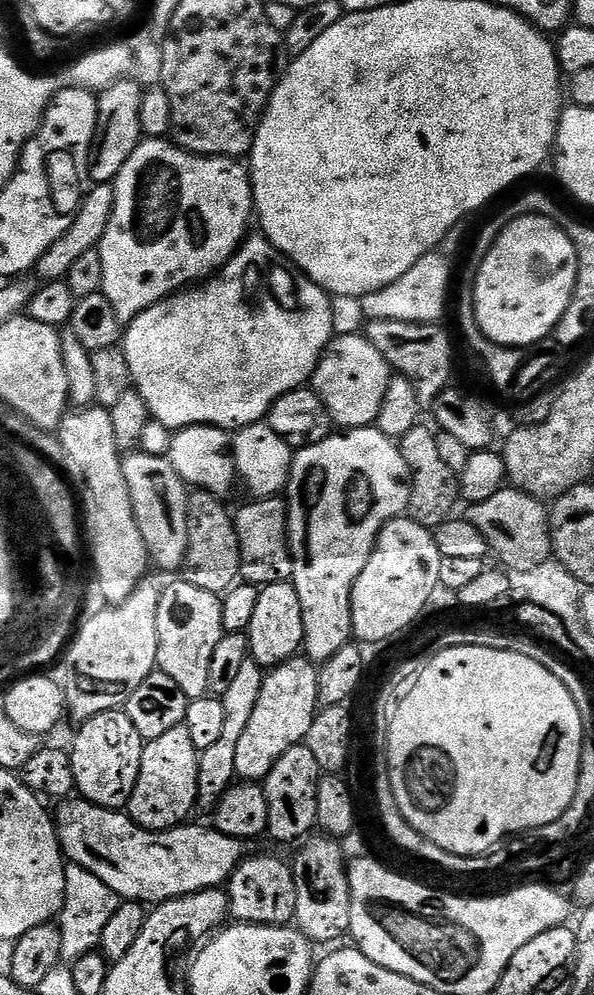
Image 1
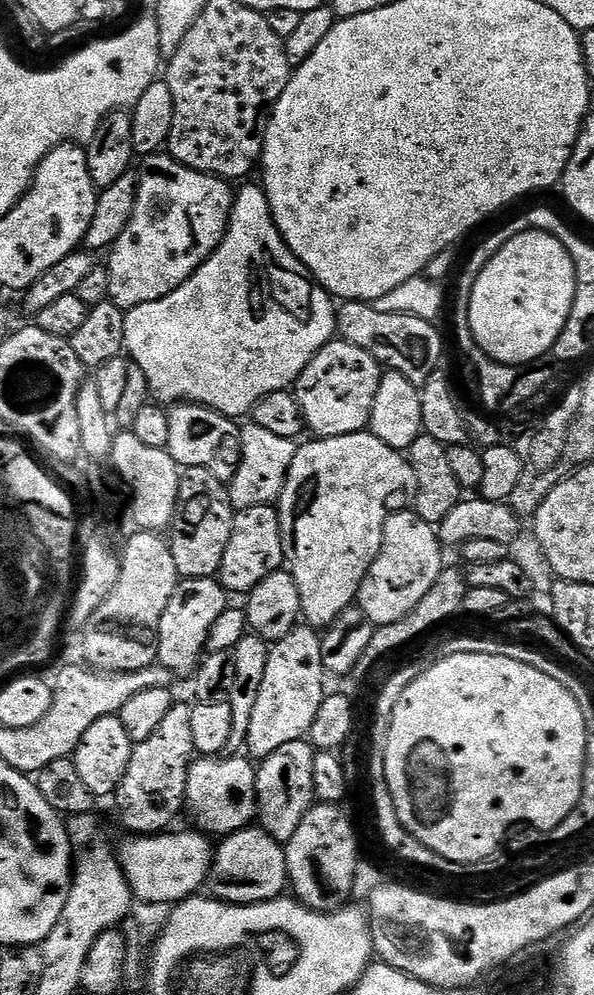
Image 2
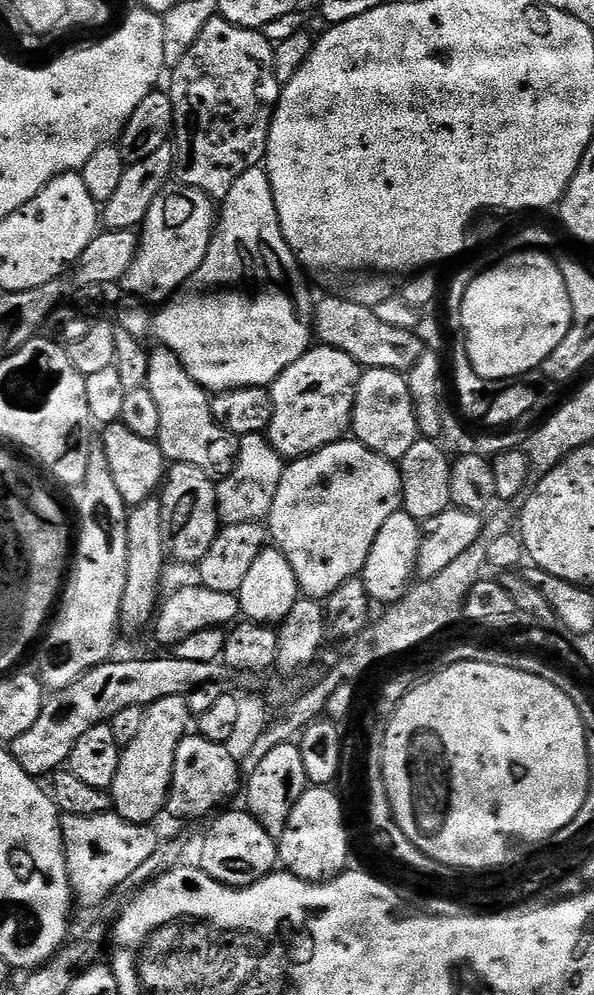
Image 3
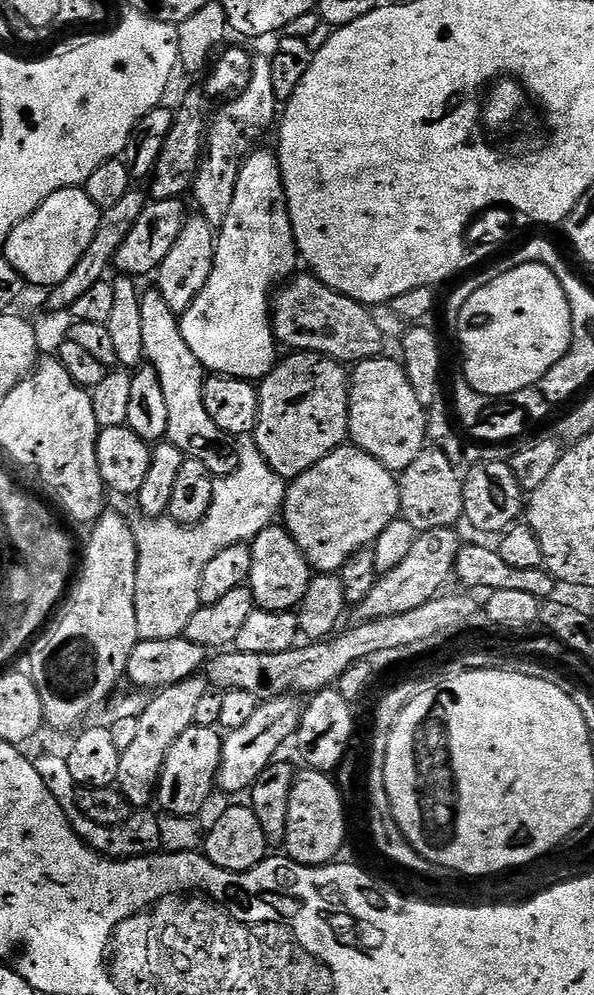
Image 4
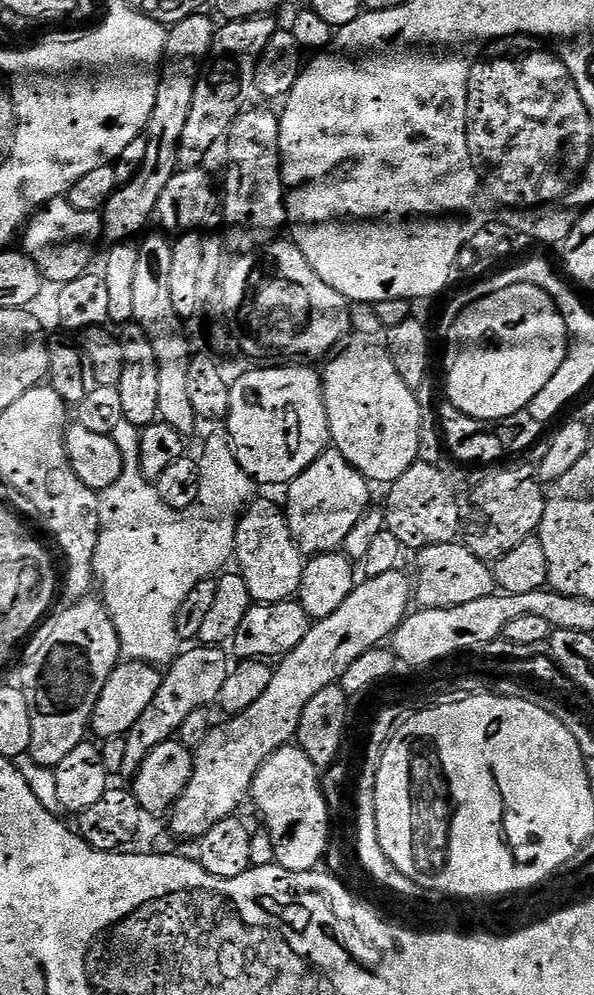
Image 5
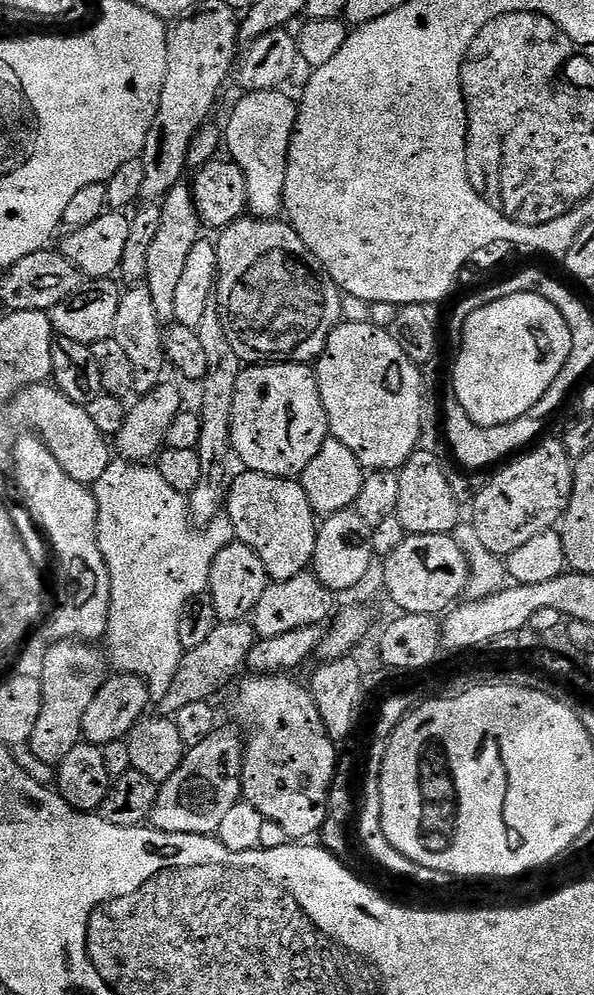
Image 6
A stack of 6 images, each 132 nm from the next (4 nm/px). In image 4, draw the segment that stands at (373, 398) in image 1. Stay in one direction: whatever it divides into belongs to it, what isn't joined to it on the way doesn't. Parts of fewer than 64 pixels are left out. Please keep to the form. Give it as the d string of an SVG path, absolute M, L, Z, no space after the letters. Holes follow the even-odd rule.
M293 351L285 360L283 357L268 376L259 381L260 405L254 439L258 450L264 456L264 461L277 474L285 478L298 477L349 439L349 387L350 376L345 365L338 360L330 359L329 356L319 356L316 352Z

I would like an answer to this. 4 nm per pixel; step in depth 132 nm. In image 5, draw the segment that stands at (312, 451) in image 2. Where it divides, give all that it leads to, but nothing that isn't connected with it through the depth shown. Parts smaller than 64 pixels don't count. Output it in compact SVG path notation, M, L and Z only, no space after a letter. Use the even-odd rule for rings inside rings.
M332 451L323 452L305 472L291 480L286 488L288 491L288 504L286 503L288 522L295 531L301 549L308 554L337 551L373 503L371 502L372 492L368 489L370 487L368 477L348 459L343 451Z

